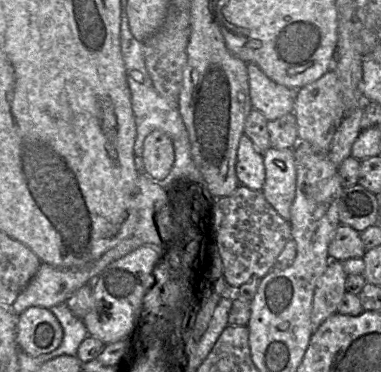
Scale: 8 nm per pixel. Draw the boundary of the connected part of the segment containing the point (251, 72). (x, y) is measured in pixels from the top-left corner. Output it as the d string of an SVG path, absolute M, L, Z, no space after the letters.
M247 63L247 74L252 107L268 121L294 113L296 90L275 83L254 63Z

